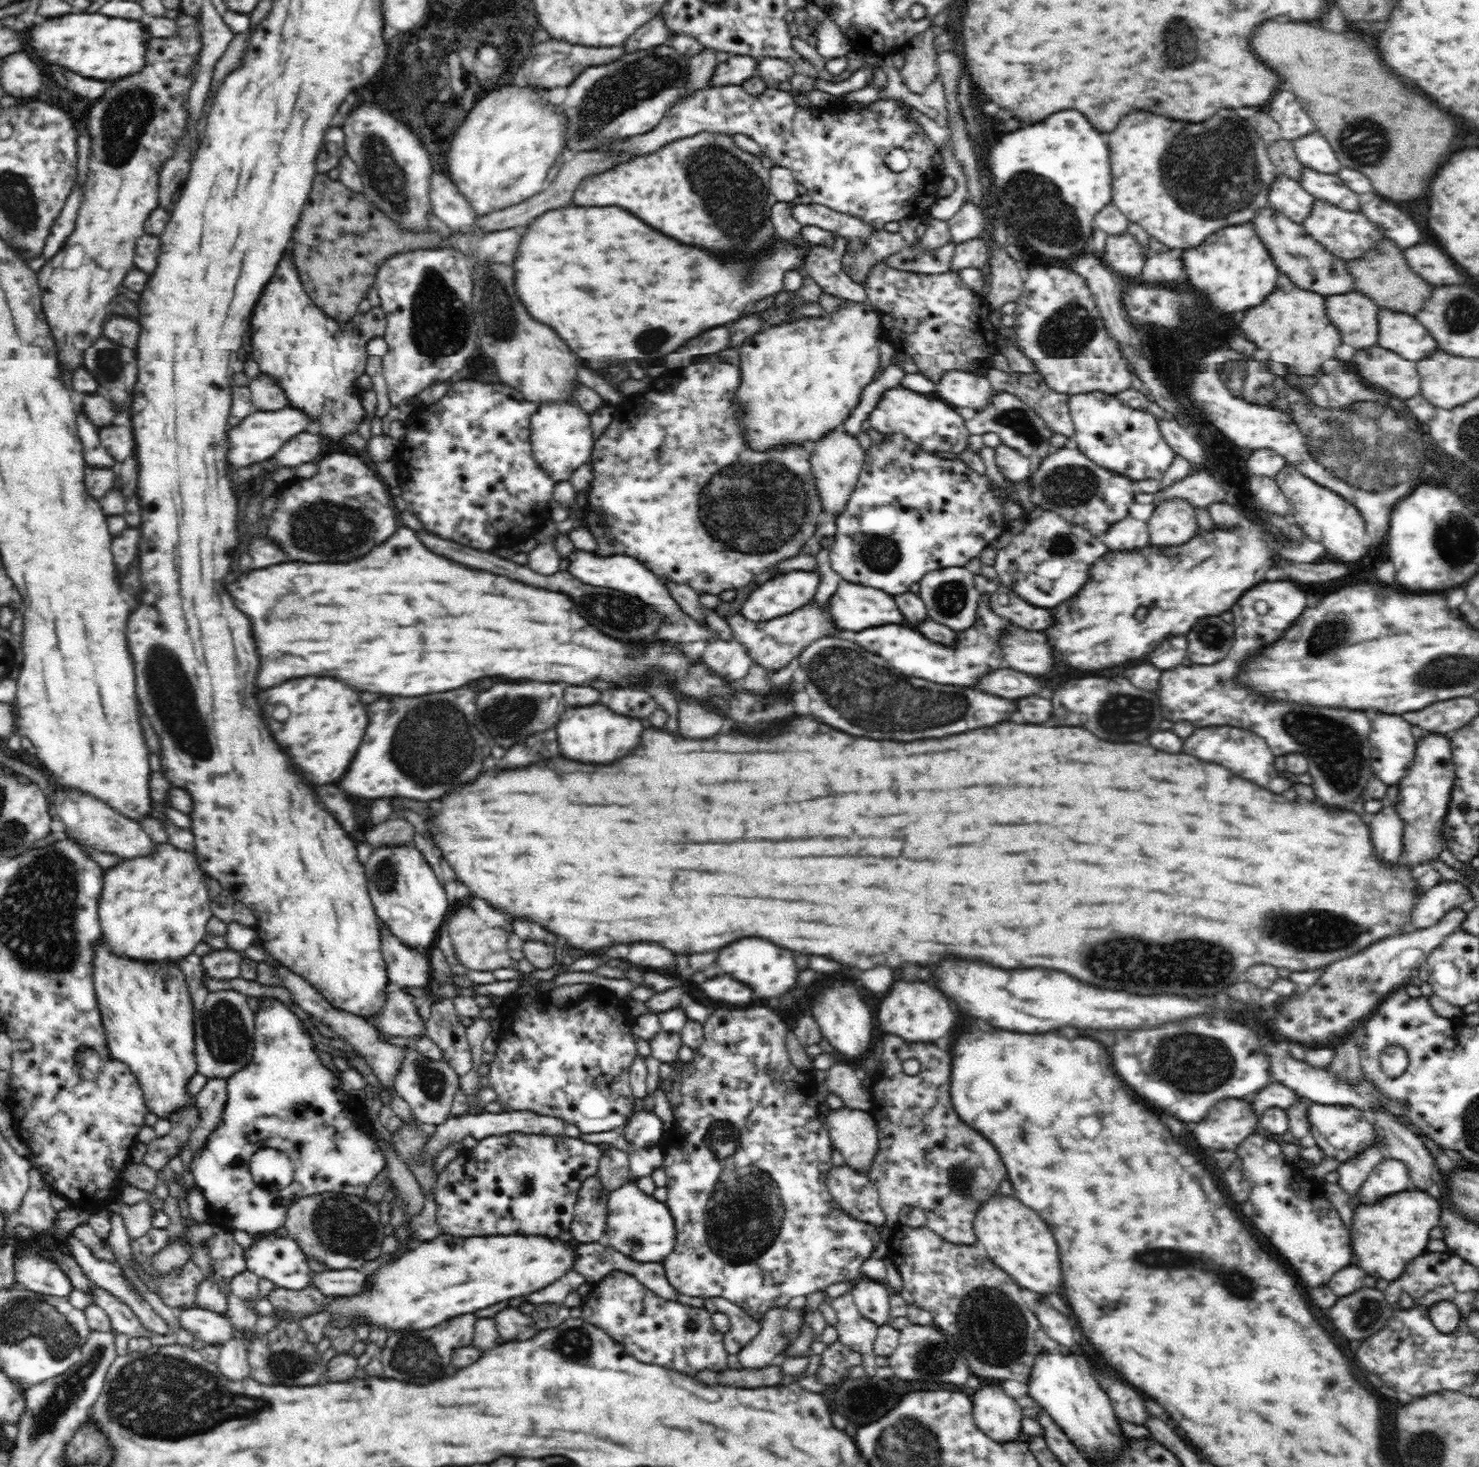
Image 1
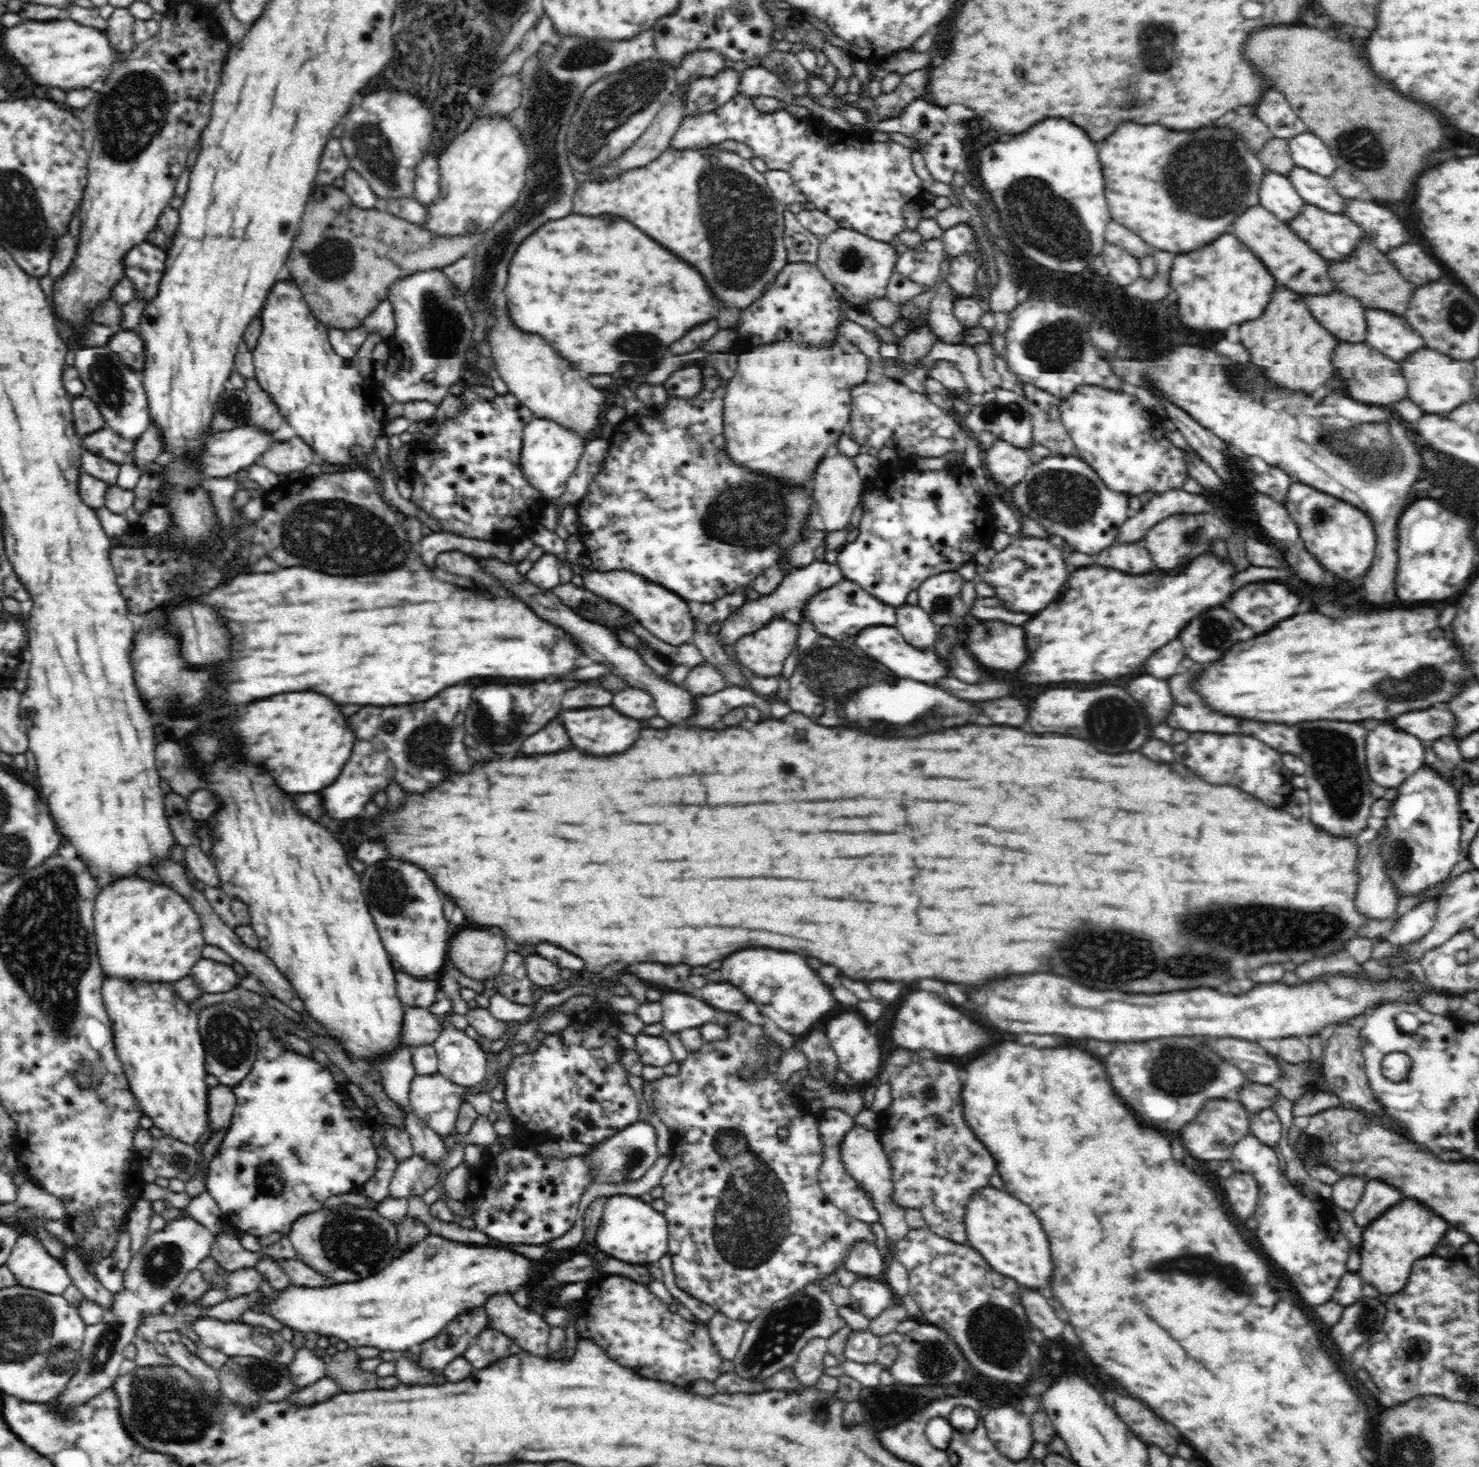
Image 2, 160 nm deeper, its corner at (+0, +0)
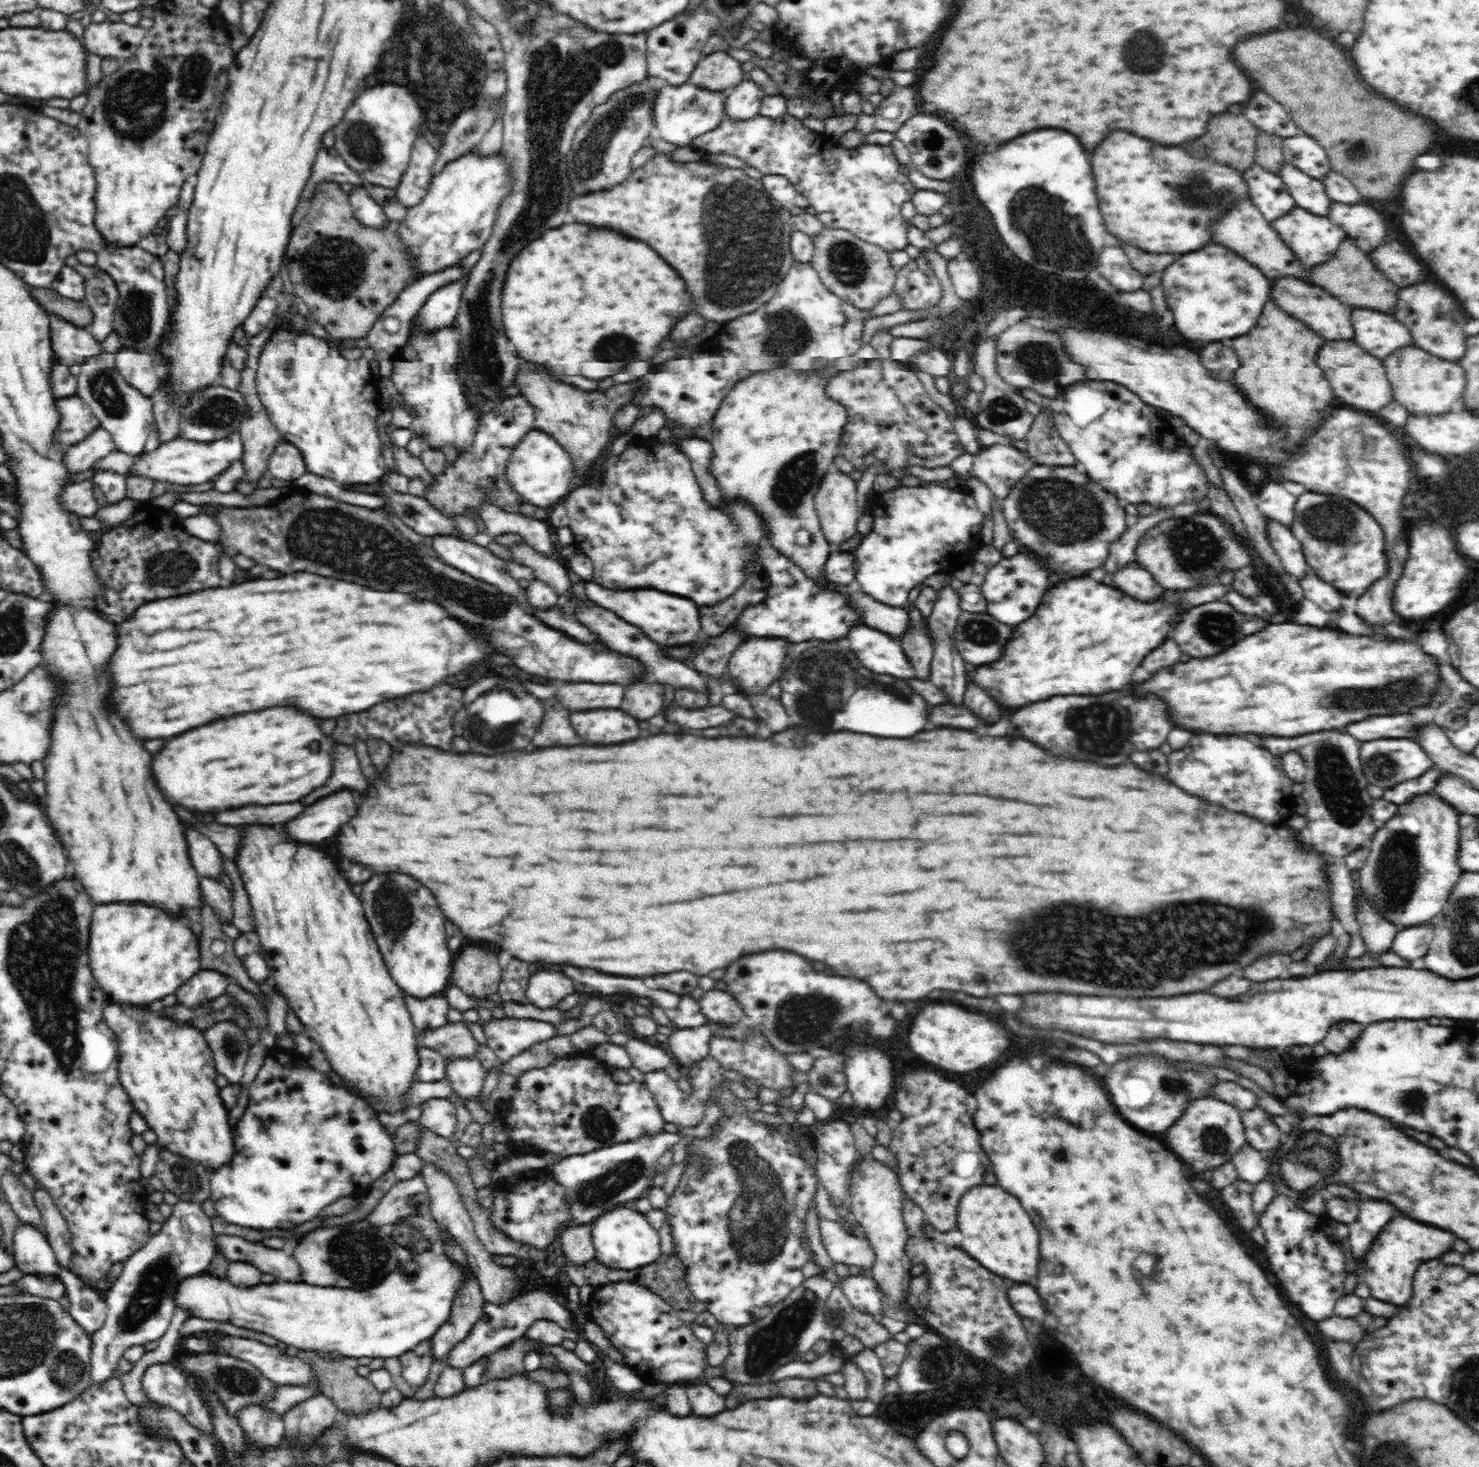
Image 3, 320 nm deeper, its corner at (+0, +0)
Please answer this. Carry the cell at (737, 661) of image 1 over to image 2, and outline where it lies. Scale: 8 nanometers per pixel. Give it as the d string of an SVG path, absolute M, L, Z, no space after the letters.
M710 663L691 669L684 679L684 686L694 698L711 695L727 687L723 675Z

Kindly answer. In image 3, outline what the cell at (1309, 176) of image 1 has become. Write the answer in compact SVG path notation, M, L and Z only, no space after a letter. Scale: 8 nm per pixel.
M1284 162L1276 172L1284 181L1288 195L1295 200L1296 207L1318 216L1326 216L1331 210L1331 200L1321 179L1311 177L1288 162Z

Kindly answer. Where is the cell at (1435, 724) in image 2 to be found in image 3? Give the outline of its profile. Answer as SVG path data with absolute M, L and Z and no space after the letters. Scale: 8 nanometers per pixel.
M1404 713L1390 716L1370 716L1368 720L1347 725L1346 732L1351 733L1355 740L1361 744L1364 740L1379 740L1382 737L1405 737L1412 739L1414 736L1414 726L1417 726L1416 722Z

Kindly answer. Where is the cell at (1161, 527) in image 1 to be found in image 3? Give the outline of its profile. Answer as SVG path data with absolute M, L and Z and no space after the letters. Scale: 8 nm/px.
M1187 512L1182 517L1172 517L1164 519L1156 524L1152 529L1148 530L1144 538L1138 540L1136 544L1136 563L1142 568L1146 568L1150 575L1154 576L1154 580L1170 591L1184 592L1184 590L1192 590L1196 586L1204 586L1208 584L1212 578L1220 576L1222 570L1240 570L1242 566L1254 566L1254 556L1248 554L1248 550L1244 548L1244 544L1240 544L1232 532L1218 520L1214 518L1214 514L1203 514L1199 512Z

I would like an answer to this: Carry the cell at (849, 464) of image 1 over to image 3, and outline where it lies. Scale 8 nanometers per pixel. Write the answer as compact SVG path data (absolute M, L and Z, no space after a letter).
M847 473L825 474L814 497L825 539L832 548L853 538L857 531L856 482Z

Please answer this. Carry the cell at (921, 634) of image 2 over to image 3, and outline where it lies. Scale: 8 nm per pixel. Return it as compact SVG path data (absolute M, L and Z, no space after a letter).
M924 628L906 634L906 638L902 640L902 648L904 652L908 652L908 660L912 660L912 668L916 668L916 679L928 681L934 648Z

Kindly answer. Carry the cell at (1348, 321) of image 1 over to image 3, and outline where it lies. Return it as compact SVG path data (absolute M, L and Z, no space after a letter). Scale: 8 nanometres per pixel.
M1288 276L1288 280L1278 278L1272 282L1272 300L1276 300L1276 304L1280 304L1280 308L1284 308L1284 312L1292 312L1292 316L1296 316L1298 320L1304 320L1304 324L1308 324L1308 328L1312 328L1316 334L1324 336L1326 340L1351 340L1354 338L1354 330L1350 324L1350 308L1342 304L1340 300L1336 300L1334 296L1330 296L1328 292L1324 292L1318 286L1310 286L1304 280L1296 280L1294 276Z

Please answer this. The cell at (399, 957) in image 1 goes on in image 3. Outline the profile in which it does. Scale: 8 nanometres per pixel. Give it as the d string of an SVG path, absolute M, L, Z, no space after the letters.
M405 995L404 1000L418 1034L449 1023L446 1017L449 1007L444 995L436 995L426 1000L418 1000Z

